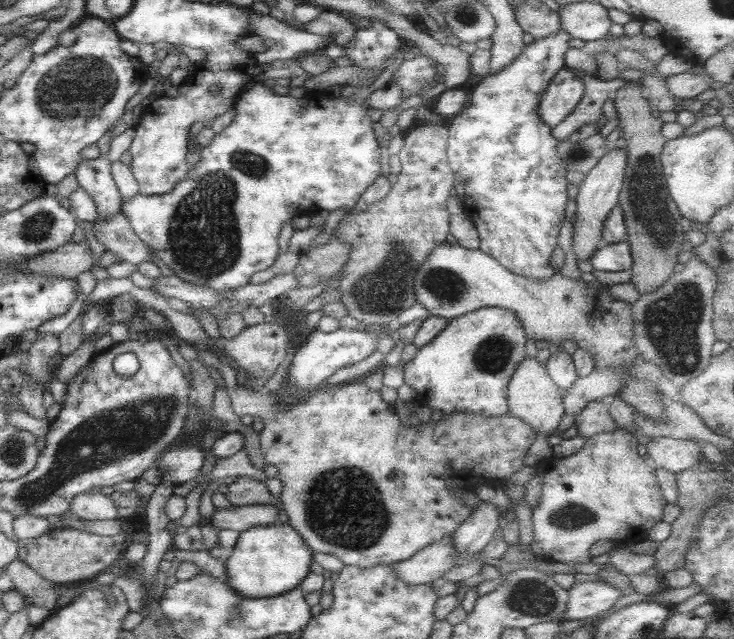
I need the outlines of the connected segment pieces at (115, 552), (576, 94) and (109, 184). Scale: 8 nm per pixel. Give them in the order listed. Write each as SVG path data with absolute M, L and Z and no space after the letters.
M73 528L52 529L38 538L17 539L17 559L59 587L74 586L90 582L94 576L101 574L106 566L124 553L126 542L129 538L123 532L114 536L98 536Z
M567 67L556 73L550 81L541 104L538 105L539 117L554 128L576 108L584 94L584 83Z
M103 154L92 160L83 159L74 172L80 183L79 188L94 200L97 220L120 213L122 208L124 198L113 180L111 163L107 155Z

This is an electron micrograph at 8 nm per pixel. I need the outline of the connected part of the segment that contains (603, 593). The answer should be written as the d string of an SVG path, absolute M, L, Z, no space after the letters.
M577 581L567 591L569 601L561 622L600 616L610 610L621 596L618 589L600 581Z

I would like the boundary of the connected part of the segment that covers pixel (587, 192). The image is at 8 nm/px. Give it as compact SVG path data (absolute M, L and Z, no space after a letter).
M616 146L608 149L607 153L585 175L586 178L578 187L576 200L575 221L573 222L572 252L576 260L589 260L602 244L603 224L612 208L619 204L620 191L626 174L625 148Z

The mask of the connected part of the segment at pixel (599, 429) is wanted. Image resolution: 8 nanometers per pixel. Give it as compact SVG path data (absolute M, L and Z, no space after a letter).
M602 400L586 404L586 407L576 415L575 425L578 427L578 436L585 440L599 433L617 430L615 420L608 413L608 405Z

